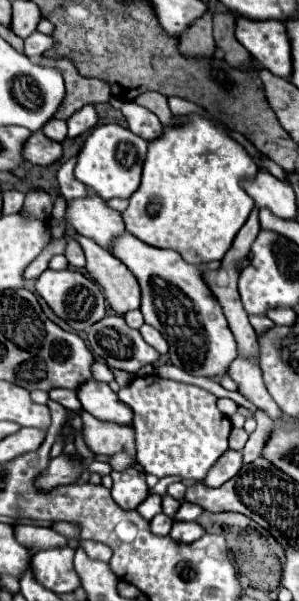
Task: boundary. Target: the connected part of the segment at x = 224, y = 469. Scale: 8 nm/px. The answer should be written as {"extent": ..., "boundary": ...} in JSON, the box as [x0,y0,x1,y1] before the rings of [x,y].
{"extent":[204,451,242,487],"boundary":[[[228,451],[226,455],[222,455],[222,459],[218,459],[218,463],[208,471],[204,483],[208,487],[220,487],[222,483],[226,483],[228,479],[232,479],[242,467],[242,453],[238,451]]]}

